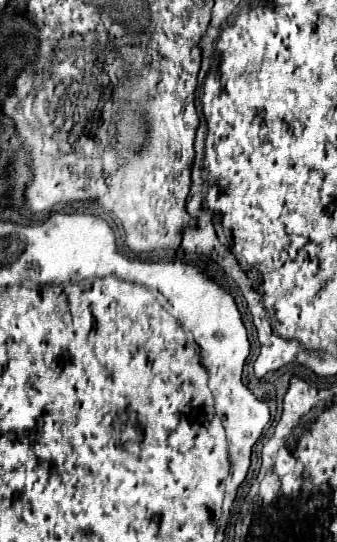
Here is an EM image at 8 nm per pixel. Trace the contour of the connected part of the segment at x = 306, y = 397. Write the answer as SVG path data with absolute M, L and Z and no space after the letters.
M293 376L289 382L289 389L283 400L283 416L287 424L297 424L303 414L309 413L321 404L321 390Z

